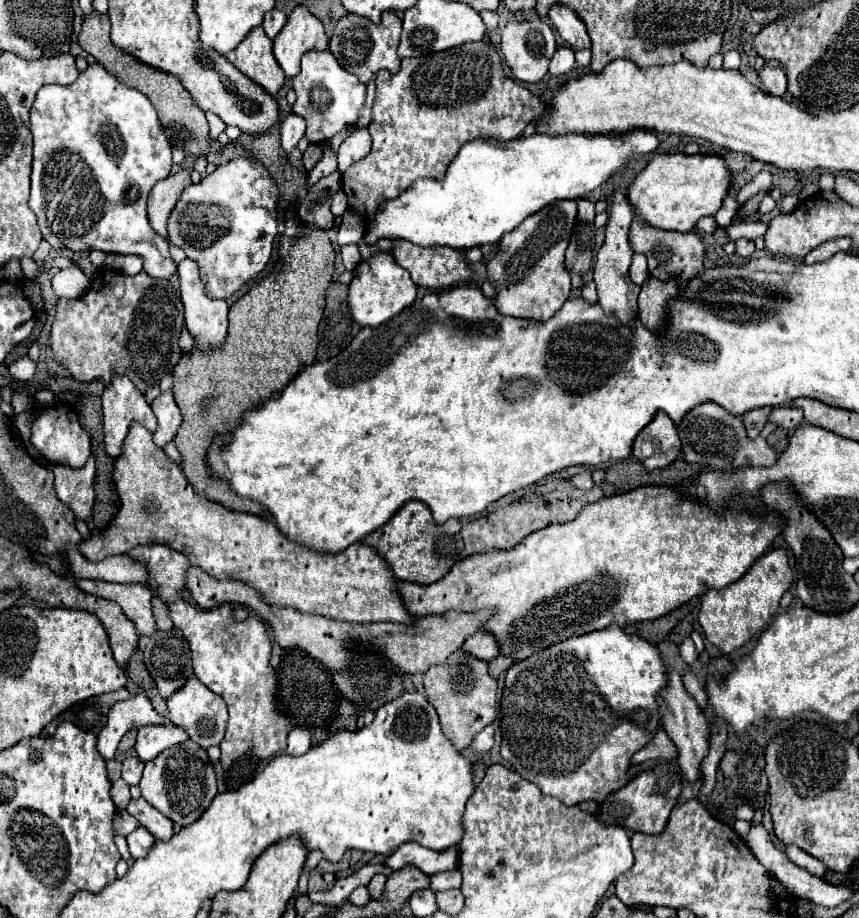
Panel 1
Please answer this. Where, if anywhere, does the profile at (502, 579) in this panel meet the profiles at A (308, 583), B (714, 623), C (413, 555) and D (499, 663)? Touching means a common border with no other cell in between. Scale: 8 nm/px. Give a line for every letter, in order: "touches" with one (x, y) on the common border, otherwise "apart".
A: touches (402, 603)
B: touches (739, 578)
C: touches (430, 583)
D: touches (507, 657)

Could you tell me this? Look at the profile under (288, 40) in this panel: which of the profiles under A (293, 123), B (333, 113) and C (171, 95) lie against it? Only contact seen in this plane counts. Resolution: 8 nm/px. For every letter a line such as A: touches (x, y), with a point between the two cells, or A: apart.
A: apart
B: touches (303, 56)
C: apart

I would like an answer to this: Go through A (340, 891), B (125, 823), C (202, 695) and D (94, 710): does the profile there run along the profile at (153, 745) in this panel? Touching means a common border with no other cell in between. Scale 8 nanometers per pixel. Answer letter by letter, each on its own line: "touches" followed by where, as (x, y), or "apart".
A: apart
B: apart
C: touches (181, 727)
D: apart

